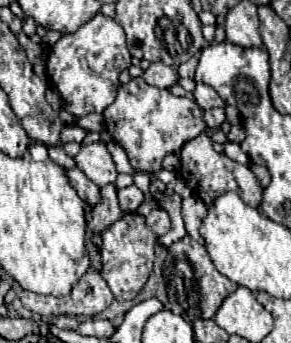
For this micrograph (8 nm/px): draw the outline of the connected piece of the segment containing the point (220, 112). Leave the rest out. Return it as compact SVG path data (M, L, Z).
M212 108L204 112L204 122L208 128L220 128L220 124L226 120L224 108Z

